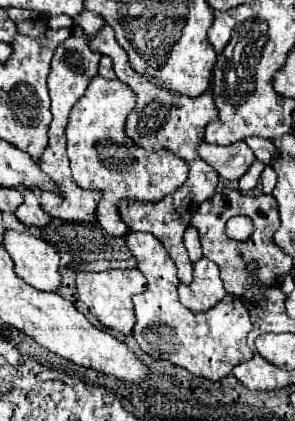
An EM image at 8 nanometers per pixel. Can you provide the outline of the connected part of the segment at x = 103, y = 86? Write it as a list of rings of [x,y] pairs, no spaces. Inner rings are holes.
[[[96,75],[84,97],[72,107],[70,121],[66,125],[66,149],[70,157],[72,175],[78,187],[100,191],[102,199],[98,203],[98,223],[110,235],[126,235],[126,225],[118,217],[116,205],[122,197],[134,197],[138,201],[160,201],[162,197],[174,193],[186,181],[186,161],[178,161],[170,151],[146,153],[132,145],[132,141],[122,133],[126,115],[134,109],[134,93],[126,89],[120,81],[108,81]]]

